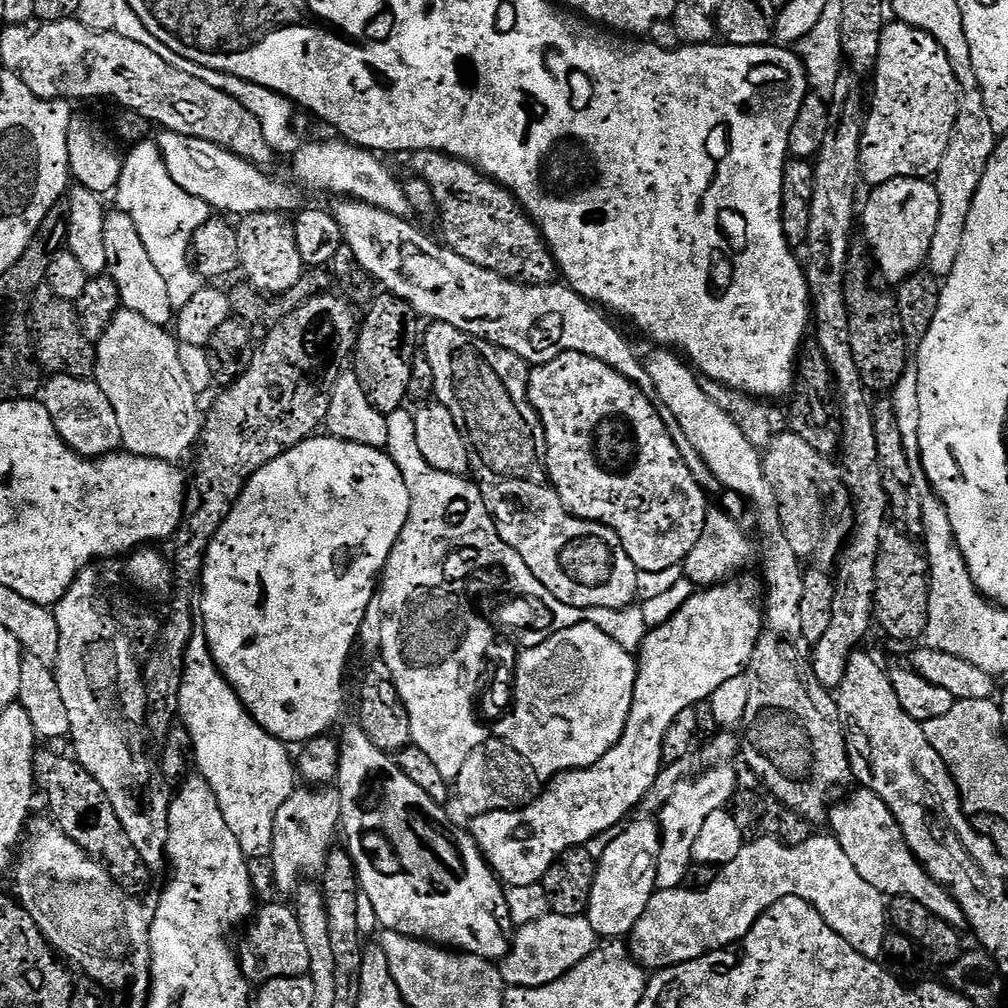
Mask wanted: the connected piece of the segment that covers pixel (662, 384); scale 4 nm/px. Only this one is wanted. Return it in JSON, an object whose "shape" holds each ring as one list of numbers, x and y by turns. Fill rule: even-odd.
{"shape":[[652,351,656,352,646,356,646,367,650,374,650,382,654,382,654,393,658,400,660,396,659,403,670,409,674,418,678,418,686,438,690,438,694,450,698,450,698,454,714,474,717,485,721,489,729,488,734,495,749,500,756,507,756,520,764,527,764,538,769,546,769,556,764,564,764,582,767,592,764,593,762,600,767,629,776,632,782,640,799,639,800,601,805,590,802,562,792,552,792,547,788,545,780,525,774,494,764,480,761,449,756,449,748,441,751,440,749,433,739,429,737,417,731,417,725,410,718,408,709,390,707,392,699,384,701,381,697,373,675,351]]}

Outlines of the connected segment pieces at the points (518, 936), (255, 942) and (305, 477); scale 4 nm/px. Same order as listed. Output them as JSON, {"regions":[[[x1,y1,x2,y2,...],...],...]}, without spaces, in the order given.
{"regions":[[[587,915,553,916,538,918,515,929,511,945,503,960,499,961,500,976,505,985,513,988,537,988,562,978,578,962,582,962,598,946,594,926,590,926]],[[268,904,255,913,248,933,244,936,240,948,238,944,238,959,245,978,257,985,265,984,268,980,277,980,283,976,308,976,310,954,306,954,306,938,302,938,302,926,298,922,295,911,284,904]],[[317,434,307,440,303,440,298,446,294,446,289,452,283,452,280,457,274,458,266,466,255,472,248,480,244,489,241,490,239,499,237,499,229,516,225,518,219,530,214,534,212,542,209,545,208,552,204,558,204,571,202,579,202,600,204,596,204,632,203,639,208,641,208,649,212,652,212,661,220,667,220,672,228,679,229,684,238,694,240,701,244,703,244,709,258,723,262,725,274,738,284,741,285,745,295,746,303,745,304,741,312,740,315,736,323,736,340,720,340,715,344,712,344,675,348,672,348,659,352,656,352,647,356,644,356,635,360,632,360,627,364,624,364,615,368,612,368,607,373,607,374,601,378,596,378,581,381,579,386,562,394,550,395,543,398,542,399,535,402,534,403,527,406,526,407,515,410,514,410,494,407,492,406,482,400,473,398,466,393,462,387,451,371,448,365,444,355,444,349,440,338,440,334,436,327,434]]]}

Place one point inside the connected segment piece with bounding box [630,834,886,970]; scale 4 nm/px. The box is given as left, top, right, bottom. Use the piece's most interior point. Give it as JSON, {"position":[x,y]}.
{"position":[678,925]}

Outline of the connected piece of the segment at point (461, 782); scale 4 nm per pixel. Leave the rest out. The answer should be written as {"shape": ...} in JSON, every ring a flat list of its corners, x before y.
{"shape":[[495,738,485,739,482,746,473,750,470,758,466,758,466,763,462,765,462,770,454,782,455,799,456,796,460,799,460,808,468,818,491,812,510,812,517,808,524,808,534,803,541,791,542,777,534,770,534,766,530,766,530,762,526,762,526,758,522,758,522,754,518,754,518,750,511,748,507,742]]}

